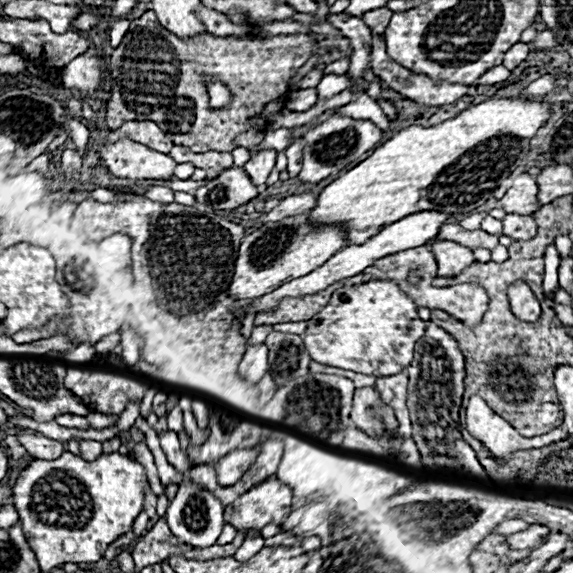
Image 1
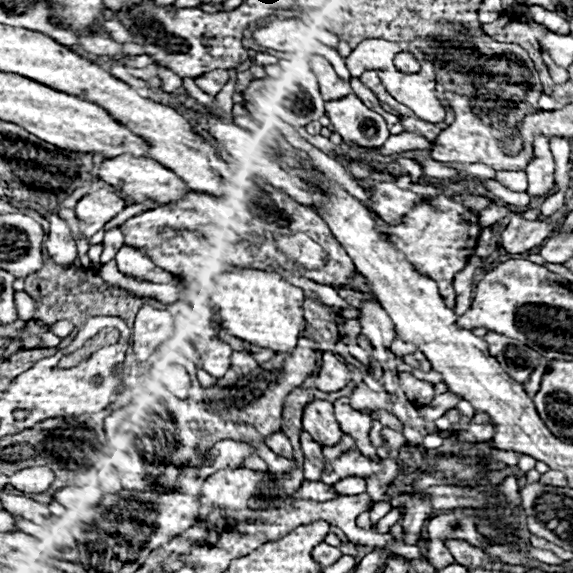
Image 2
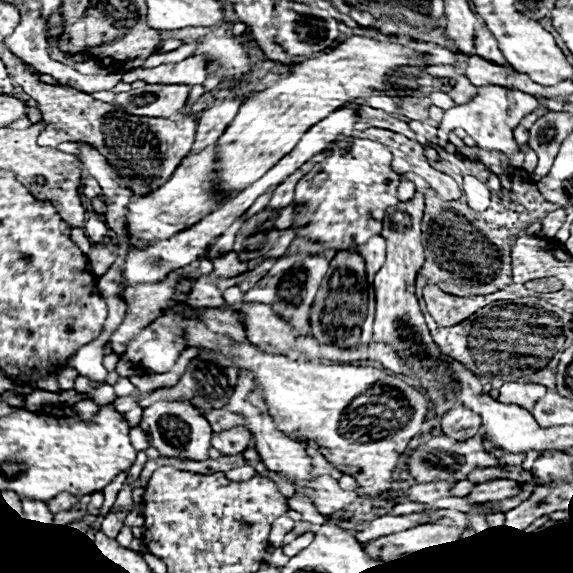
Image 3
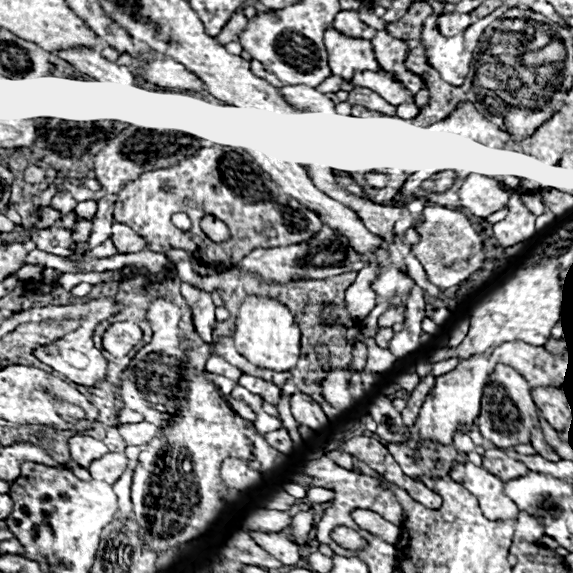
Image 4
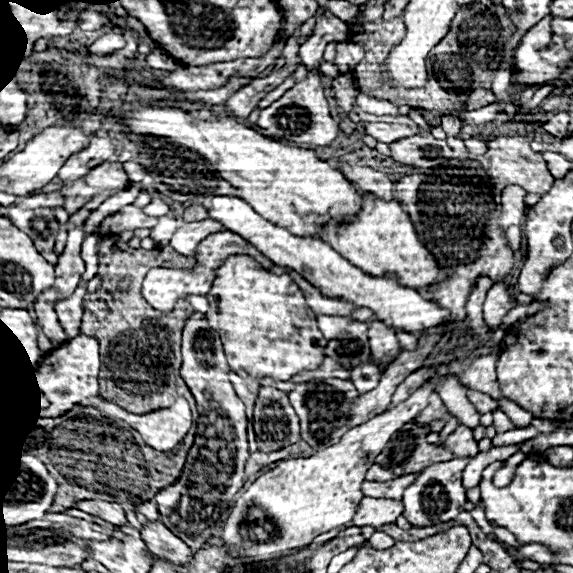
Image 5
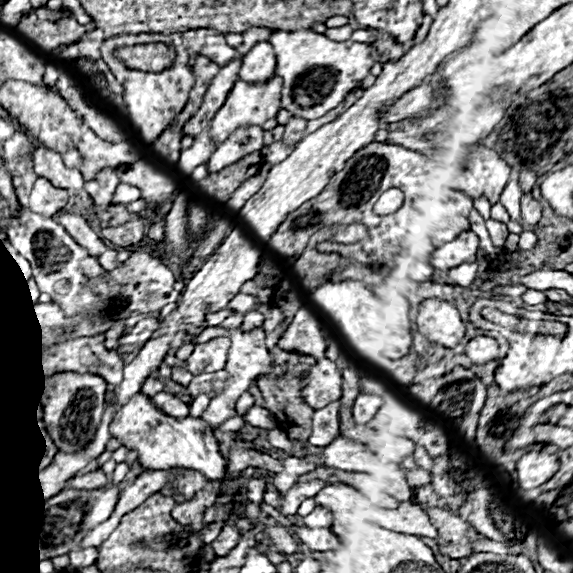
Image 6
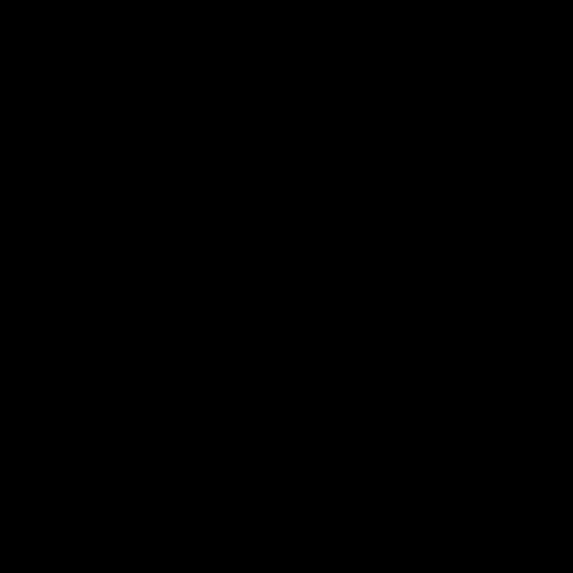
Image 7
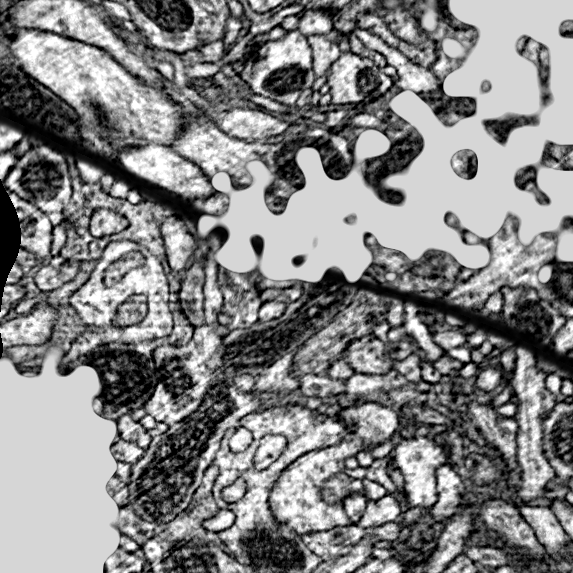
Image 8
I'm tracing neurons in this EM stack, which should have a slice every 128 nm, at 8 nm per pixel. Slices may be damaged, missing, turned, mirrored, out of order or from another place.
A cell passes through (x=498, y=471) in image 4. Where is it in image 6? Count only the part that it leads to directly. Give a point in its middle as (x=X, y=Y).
(x=97, y=479)

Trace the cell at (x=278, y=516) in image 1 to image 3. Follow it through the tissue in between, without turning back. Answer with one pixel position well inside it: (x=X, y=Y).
(x=231, y=442)

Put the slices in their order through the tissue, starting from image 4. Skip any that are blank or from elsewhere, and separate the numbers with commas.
4, 6, 2, 8, 1, 5, 3

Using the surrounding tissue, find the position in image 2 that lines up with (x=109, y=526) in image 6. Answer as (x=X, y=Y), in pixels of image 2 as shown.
(x=538, y=534)

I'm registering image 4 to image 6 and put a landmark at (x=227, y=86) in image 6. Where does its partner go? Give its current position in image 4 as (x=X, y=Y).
(x=376, y=50)

